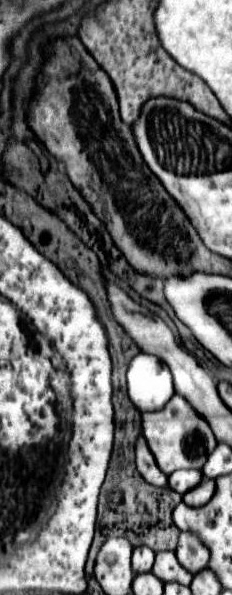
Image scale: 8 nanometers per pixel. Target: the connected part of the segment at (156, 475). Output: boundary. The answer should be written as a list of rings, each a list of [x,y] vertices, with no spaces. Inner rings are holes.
[[[140,436],[138,442],[136,442],[136,466],[138,466],[138,472],[142,474],[142,478],[148,484],[158,486],[158,488],[168,486],[168,476],[156,466],[156,460],[152,458],[148,444],[144,442],[144,436]]]

